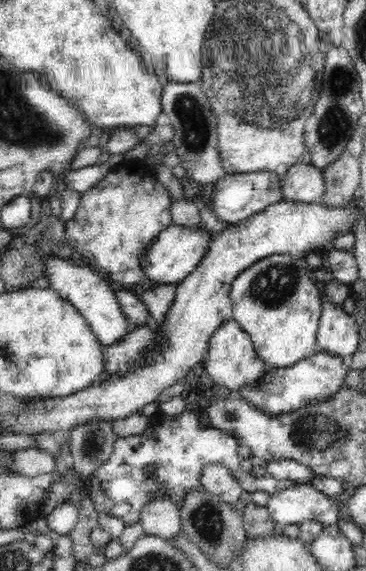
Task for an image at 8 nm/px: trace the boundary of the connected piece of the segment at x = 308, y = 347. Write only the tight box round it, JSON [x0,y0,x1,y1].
[231,260,322,371]

